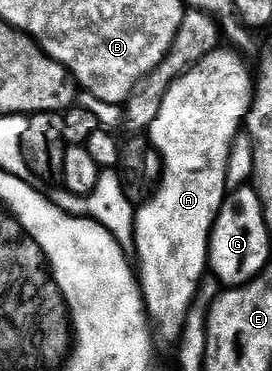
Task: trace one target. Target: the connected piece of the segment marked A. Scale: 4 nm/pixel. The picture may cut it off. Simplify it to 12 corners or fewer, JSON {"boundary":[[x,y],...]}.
{"boundary":[[219,47],[149,128],[161,187],[138,206],[146,310],[178,334],[247,115],[252,70]]}

